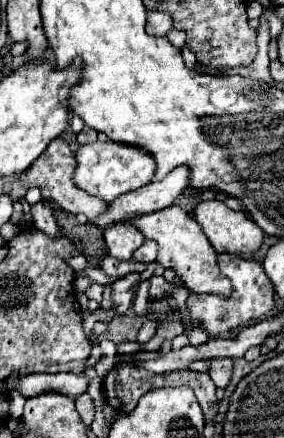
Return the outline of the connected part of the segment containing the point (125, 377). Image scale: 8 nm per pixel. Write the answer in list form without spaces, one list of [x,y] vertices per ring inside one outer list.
[[[119,366],[107,372],[103,380],[105,402],[123,414],[133,412],[139,398],[157,386],[161,378],[157,374],[149,374],[143,368],[135,366]]]

